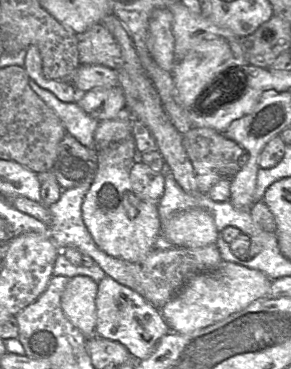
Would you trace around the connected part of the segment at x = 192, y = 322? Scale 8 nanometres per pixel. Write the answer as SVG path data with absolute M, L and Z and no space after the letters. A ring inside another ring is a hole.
M222 261L217 269L190 278L161 309L161 314L170 332L188 334L224 320L255 301L268 298L272 281L261 271Z

